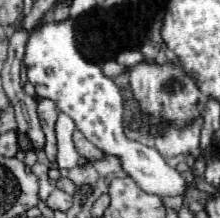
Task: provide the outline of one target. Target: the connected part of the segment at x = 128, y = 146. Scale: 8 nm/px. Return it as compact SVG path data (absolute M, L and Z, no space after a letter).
M66 19L62 23L52 21L42 27L36 27L26 45L24 65L28 81L36 87L36 95L52 99L58 109L72 117L84 137L94 143L104 155L118 157L122 169L138 183L140 189L160 197L182 195L184 189L188 189L186 179L174 167L170 167L156 149L146 147L140 141L132 141L124 135L122 97L118 93L118 87L110 77L102 73L98 65L88 63L78 53L72 19Z

